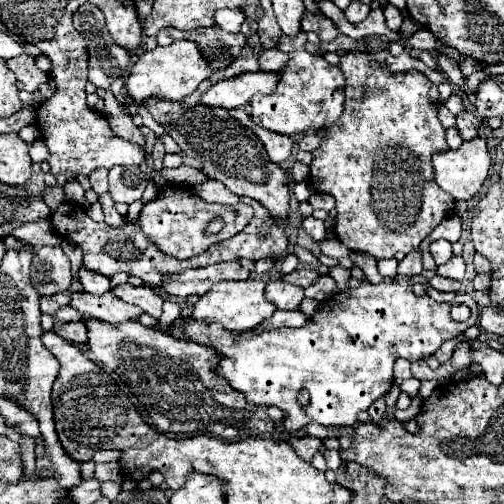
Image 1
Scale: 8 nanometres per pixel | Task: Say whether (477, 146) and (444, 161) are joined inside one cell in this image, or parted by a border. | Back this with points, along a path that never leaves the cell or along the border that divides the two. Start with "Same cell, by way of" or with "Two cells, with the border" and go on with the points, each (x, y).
Same cell, by way of (464, 163)

